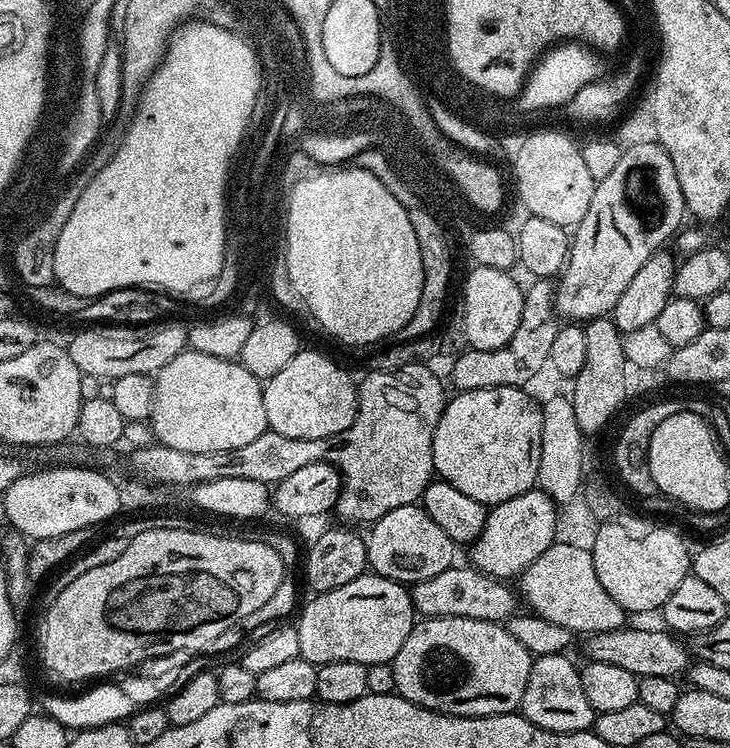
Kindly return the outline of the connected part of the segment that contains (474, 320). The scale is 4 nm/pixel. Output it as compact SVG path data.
M473 267L473 272L464 280L464 338L472 350L498 350L514 338L518 322L522 318L524 288L512 277L511 271Z

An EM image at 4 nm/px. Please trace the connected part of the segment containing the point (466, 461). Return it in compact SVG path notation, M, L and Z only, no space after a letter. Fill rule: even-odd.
M523 387L491 388L456 392L445 403L444 412L438 418L438 430L434 430L434 472L454 490L462 490L474 502L495 506L523 492L533 491L538 478L538 458L542 458L542 418L539 403L527 396Z

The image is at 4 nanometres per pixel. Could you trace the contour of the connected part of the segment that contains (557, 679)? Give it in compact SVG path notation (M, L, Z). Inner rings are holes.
M552 653L536 656L532 661L530 682L526 682L526 694L522 694L519 715L526 717L534 726L551 732L587 732L595 725L597 712L590 706L582 690L580 669L567 660L567 655Z

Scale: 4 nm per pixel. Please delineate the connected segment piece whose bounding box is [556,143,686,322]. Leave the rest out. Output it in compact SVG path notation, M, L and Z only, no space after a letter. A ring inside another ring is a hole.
M658 143L621 151L614 171L606 174L606 178L597 180L594 198L590 198L590 210L586 210L571 233L568 263L556 284L557 313L568 322L587 322L598 316L608 316L639 268L654 253L661 251L668 239L671 241L681 231L684 216L686 209L682 186L678 186L678 174L674 174L670 154L666 154Z

